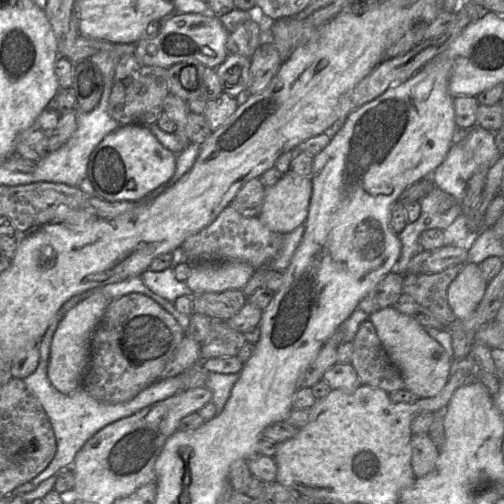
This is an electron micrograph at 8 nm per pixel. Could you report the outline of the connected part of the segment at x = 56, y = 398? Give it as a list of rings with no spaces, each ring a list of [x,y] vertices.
[[[81,300],[69,307],[58,320],[55,320],[54,318],[52,319],[40,341],[40,357],[38,366],[32,374],[23,379],[28,390],[40,401],[47,413],[47,416],[49,417],[56,438],[57,450],[54,458],[45,470],[32,480],[18,486],[14,491],[12,491],[18,492],[19,495],[35,490],[40,483],[53,475],[56,475],[56,478],[58,478],[65,469],[72,466],[76,454],[84,446],[84,444],[104,427],[120,419],[129,417],[158,401],[165,400],[180,393],[181,391],[185,391],[182,390],[182,377],[178,375],[172,378],[160,378],[155,383],[142,390],[133,399],[117,404],[100,402],[93,398],[84,388],[78,388],[71,394],[63,394],[59,392],[51,384],[48,378],[48,364],[50,360],[52,339],[61,319],[80,301]]]

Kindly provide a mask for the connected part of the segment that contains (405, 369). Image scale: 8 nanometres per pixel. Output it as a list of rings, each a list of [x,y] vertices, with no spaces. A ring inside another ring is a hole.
[[[388,306],[371,313],[368,319],[375,327],[377,336],[392,363],[399,369],[404,389],[418,398],[437,395],[445,386],[449,376],[452,359],[445,349],[413,317],[403,314],[393,306]]]

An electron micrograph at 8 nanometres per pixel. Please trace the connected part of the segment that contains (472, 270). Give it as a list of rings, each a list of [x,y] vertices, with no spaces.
[[[464,264],[447,290],[448,305],[457,319],[472,315],[485,293],[487,284],[478,264]]]

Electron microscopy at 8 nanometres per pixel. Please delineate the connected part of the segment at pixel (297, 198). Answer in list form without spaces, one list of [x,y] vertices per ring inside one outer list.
[[[289,170],[275,185],[265,188],[258,218],[273,232],[290,233],[305,223],[311,193],[310,177]]]

